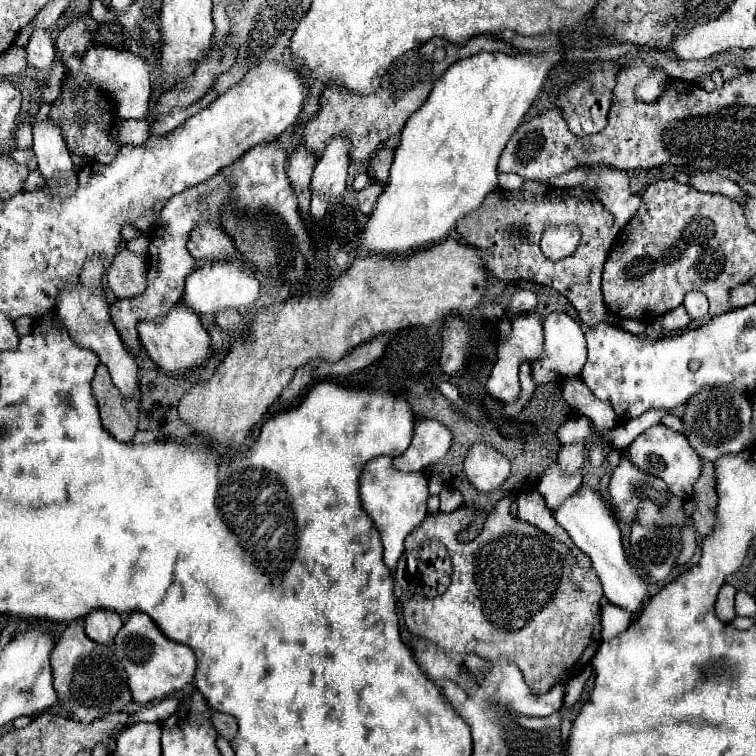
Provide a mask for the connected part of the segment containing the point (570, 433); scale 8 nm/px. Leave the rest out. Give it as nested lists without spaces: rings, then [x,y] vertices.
[[[584,415],[568,419],[560,429],[558,429],[558,439],[562,443],[588,443],[594,435],[594,427],[592,421]]]

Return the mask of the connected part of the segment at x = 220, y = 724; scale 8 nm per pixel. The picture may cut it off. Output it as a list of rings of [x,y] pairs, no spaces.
[[[212,711],[212,723],[214,723],[214,727],[218,729],[220,737],[224,737],[226,741],[232,741],[232,739],[236,737],[238,725],[236,725],[236,719],[232,719],[230,715],[224,715],[224,713],[218,713],[218,711]]]

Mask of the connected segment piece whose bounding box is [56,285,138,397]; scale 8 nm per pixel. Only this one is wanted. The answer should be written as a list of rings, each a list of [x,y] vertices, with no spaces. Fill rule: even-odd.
[[[84,285],[68,287],[56,299],[56,313],[58,313],[60,321],[66,325],[70,337],[74,339],[74,343],[78,343],[80,347],[86,347],[86,349],[94,351],[98,355],[100,363],[104,363],[108,367],[114,385],[122,391],[122,395],[130,397],[138,389],[138,375],[136,375],[138,367],[136,367],[134,355],[126,351],[126,347],[120,341],[120,335],[118,335],[116,327],[110,321],[108,301],[104,297],[104,291],[94,293],[92,289],[88,289]]]

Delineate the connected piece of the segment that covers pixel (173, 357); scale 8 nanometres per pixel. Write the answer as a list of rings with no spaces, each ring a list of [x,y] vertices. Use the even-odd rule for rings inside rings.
[[[174,305],[160,321],[140,321],[138,333],[142,347],[150,355],[150,359],[162,367],[166,373],[184,373],[186,369],[200,367],[204,361],[210,359],[210,335],[202,327],[196,313],[188,311],[188,307]]]

